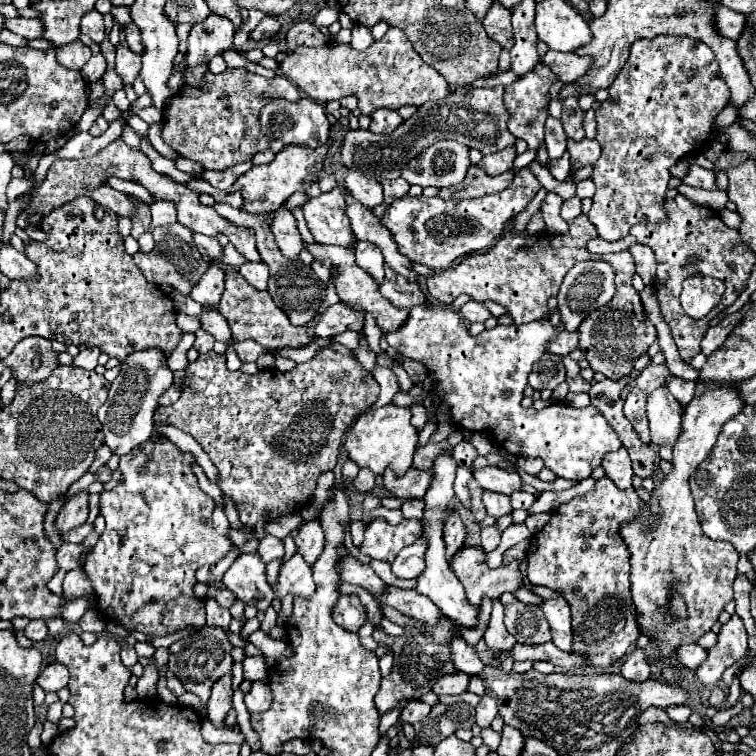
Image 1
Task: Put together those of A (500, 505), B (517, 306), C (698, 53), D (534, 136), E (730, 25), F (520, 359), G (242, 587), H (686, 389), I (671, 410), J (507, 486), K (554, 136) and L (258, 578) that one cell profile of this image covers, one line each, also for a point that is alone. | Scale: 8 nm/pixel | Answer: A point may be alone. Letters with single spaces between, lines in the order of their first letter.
A
B
C
D
E
F
G L
H
I
J
K

